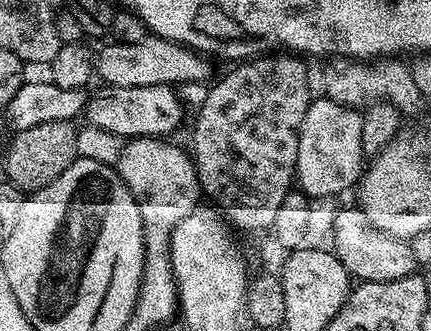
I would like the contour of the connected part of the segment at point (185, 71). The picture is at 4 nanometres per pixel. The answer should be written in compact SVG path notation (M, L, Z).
M151 34L142 38L142 42L107 43L100 49L97 47L94 52L95 75L101 76L104 79L101 81L107 87L162 86L163 84L179 86L181 84L203 84L213 79L213 61L207 55L197 52L196 49L186 47L185 44Z

